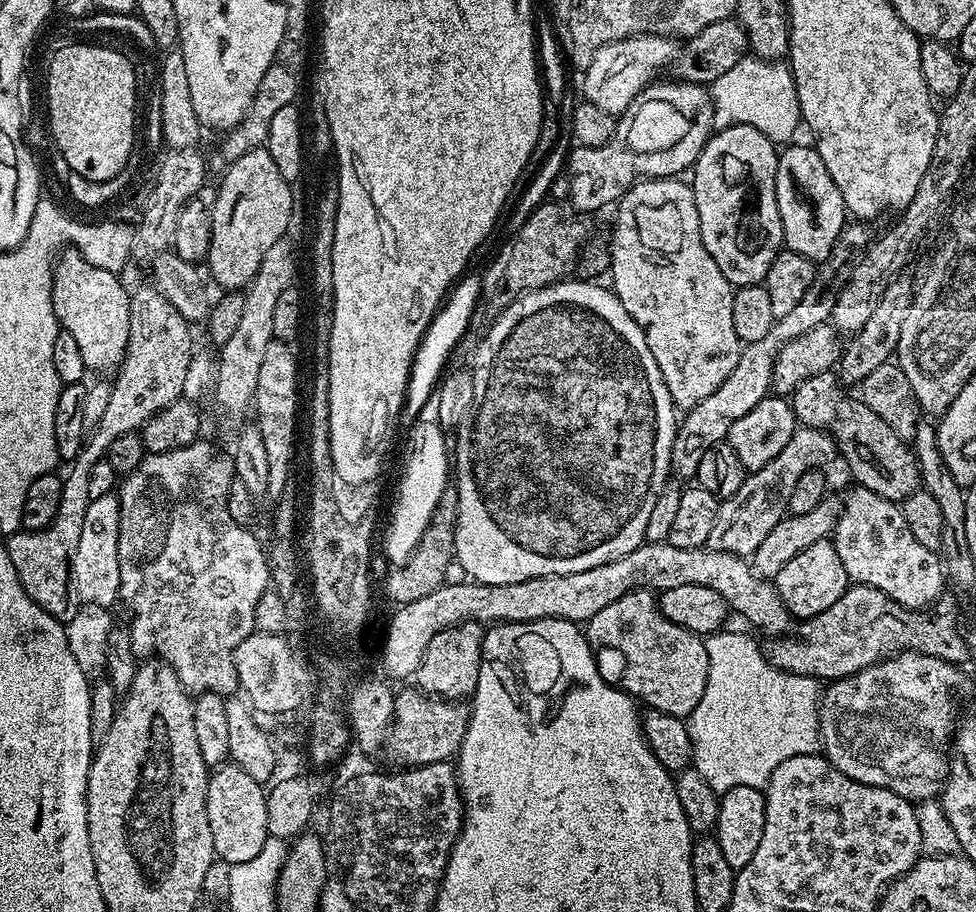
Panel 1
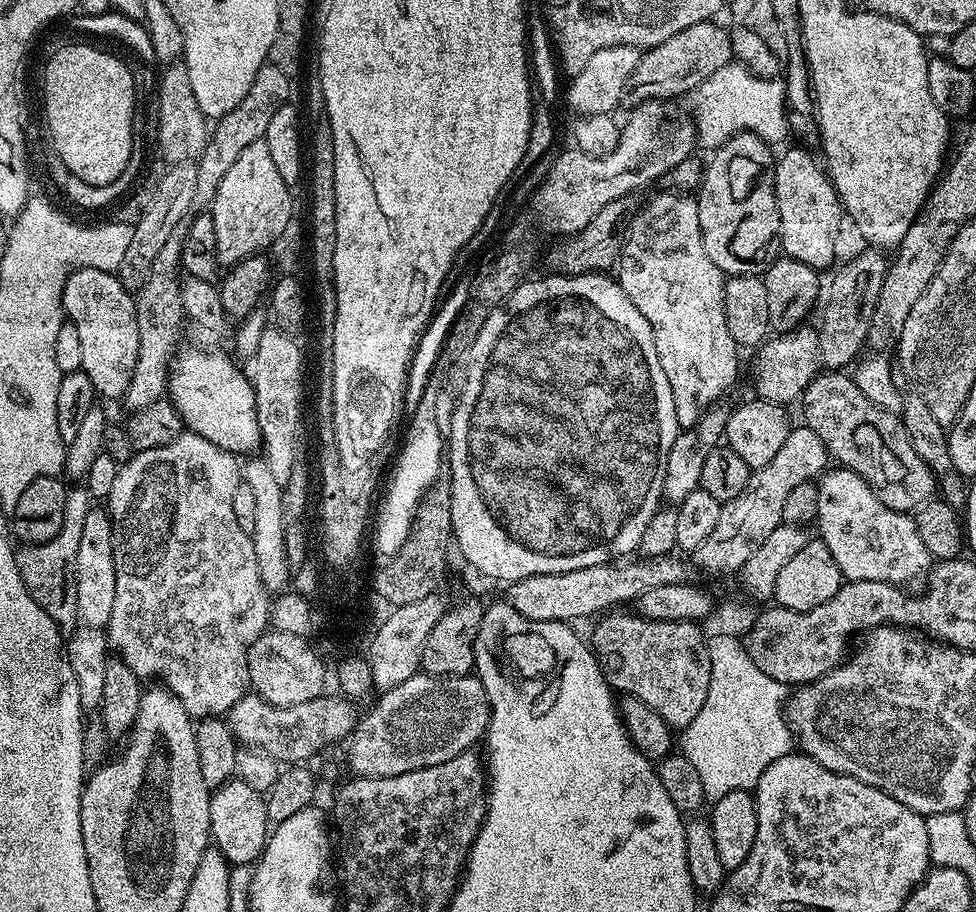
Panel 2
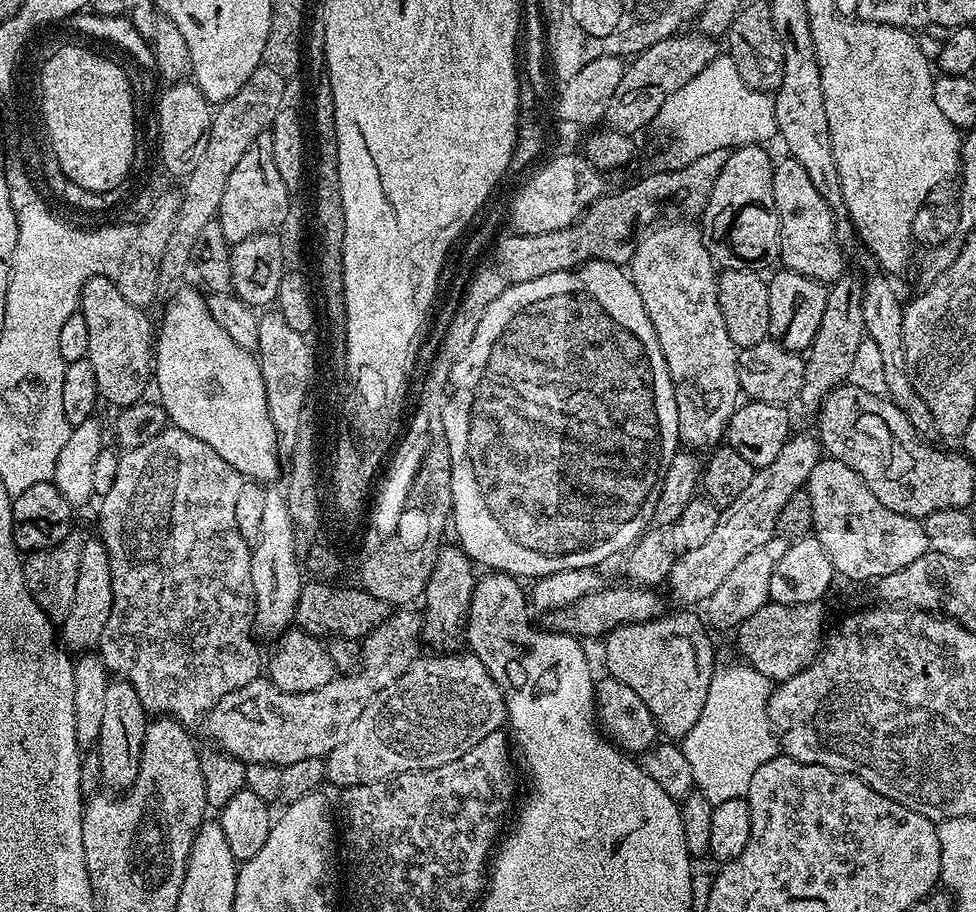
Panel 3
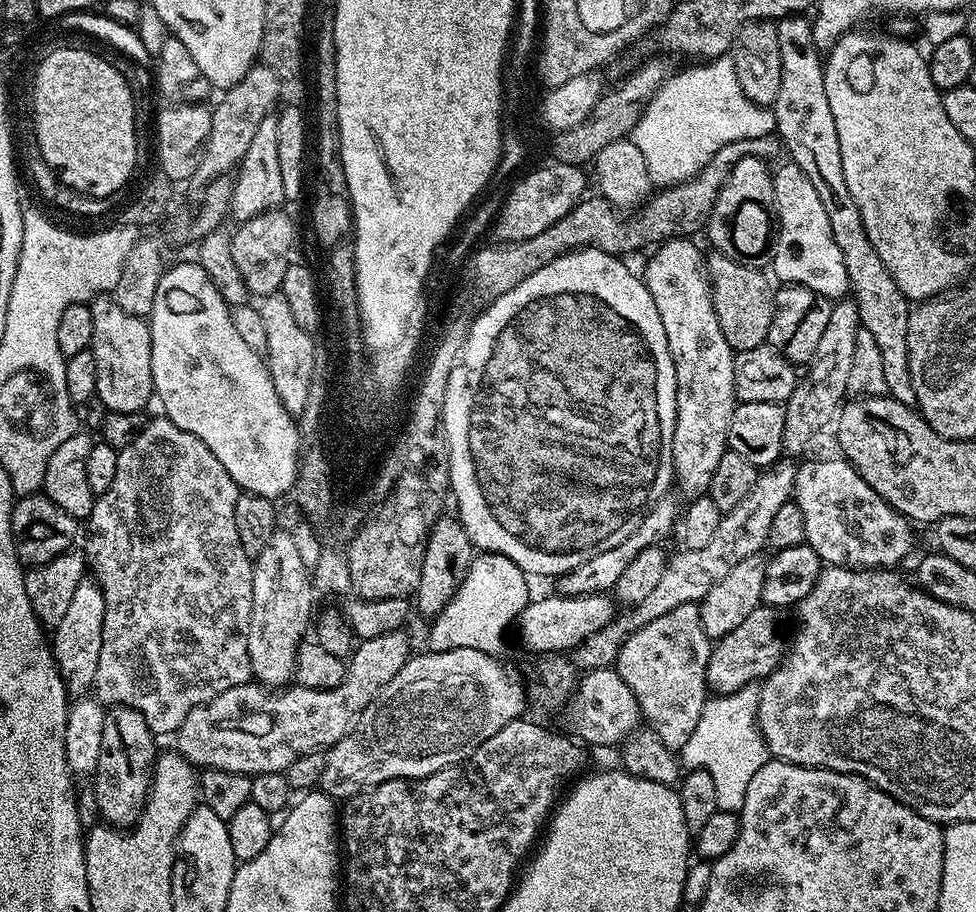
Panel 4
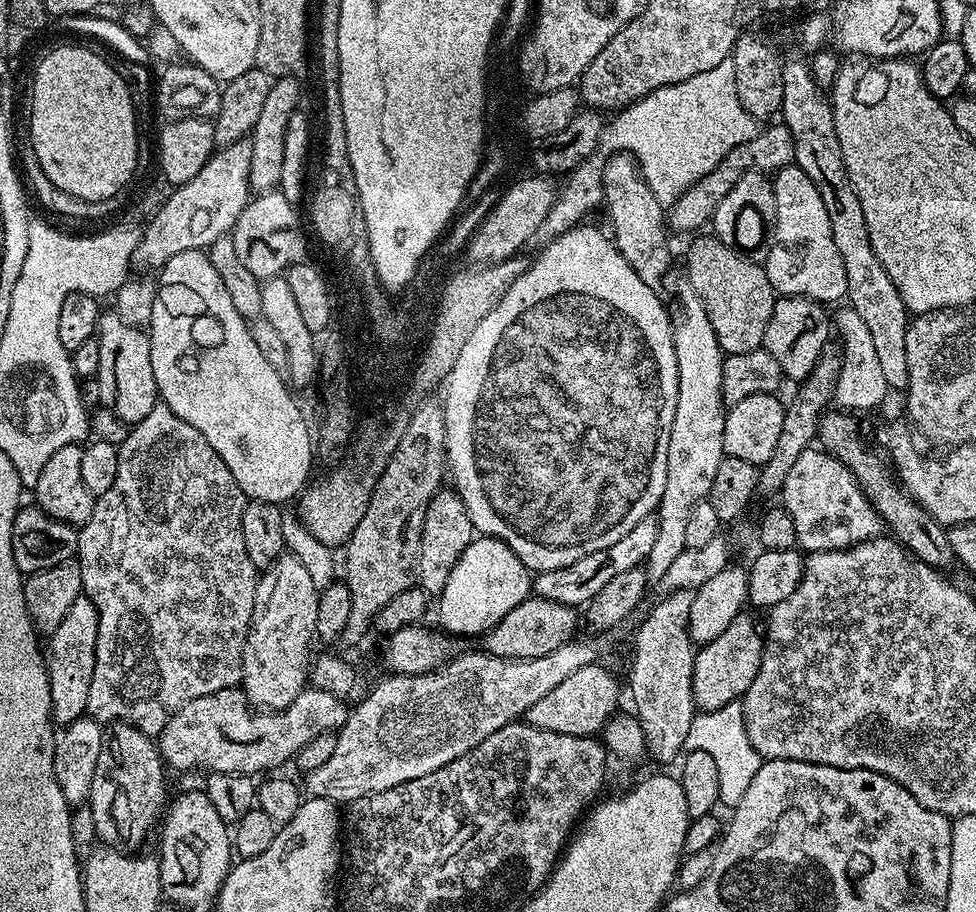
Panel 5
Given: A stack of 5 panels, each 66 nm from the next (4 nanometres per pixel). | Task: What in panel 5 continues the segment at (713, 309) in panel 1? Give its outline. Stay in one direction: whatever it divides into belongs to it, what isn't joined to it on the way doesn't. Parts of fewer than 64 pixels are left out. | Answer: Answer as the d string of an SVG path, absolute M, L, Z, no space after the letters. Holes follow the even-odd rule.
M684 290L680 296L680 313L675 313L672 330L672 345L678 362L678 402L674 410L674 422L670 426L670 446L666 454L666 490L662 490L660 507L655 513L658 522L658 535L650 549L646 561L649 581L659 582L666 570L670 570L678 554L686 548L686 526L694 506L708 498L710 486L714 486L714 477L718 471L718 462L724 460L724 414L726 405L722 398L722 366L726 353L718 346L714 338L714 328L702 306L700 299L690 290Z

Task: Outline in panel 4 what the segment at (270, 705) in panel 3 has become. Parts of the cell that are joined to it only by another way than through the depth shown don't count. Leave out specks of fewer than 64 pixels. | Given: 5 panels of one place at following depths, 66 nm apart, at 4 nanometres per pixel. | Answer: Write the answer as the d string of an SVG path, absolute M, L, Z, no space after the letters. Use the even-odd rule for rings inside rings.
M407 631L382 634L373 640L361 640L346 664L344 680L337 688L301 688L288 686L283 690L269 690L256 682L242 686L234 686L208 704L199 704L182 722L179 732L175 733L175 751L185 756L189 764L197 769L216 769L218 771L236 772L238 775L257 776L271 772L287 773L290 762L294 758L302 758L302 754L331 750L336 743L352 730L353 724L374 697L388 685L402 670L402 666L410 659L408 652Z

